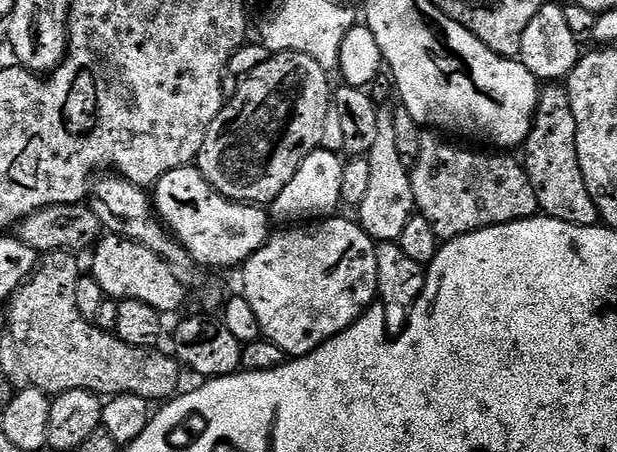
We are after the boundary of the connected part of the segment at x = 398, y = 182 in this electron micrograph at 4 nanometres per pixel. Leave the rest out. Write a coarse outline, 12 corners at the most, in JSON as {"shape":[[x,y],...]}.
{"shape":[[380,114],[366,155],[369,190],[359,226],[396,242],[416,214],[394,114]]}

